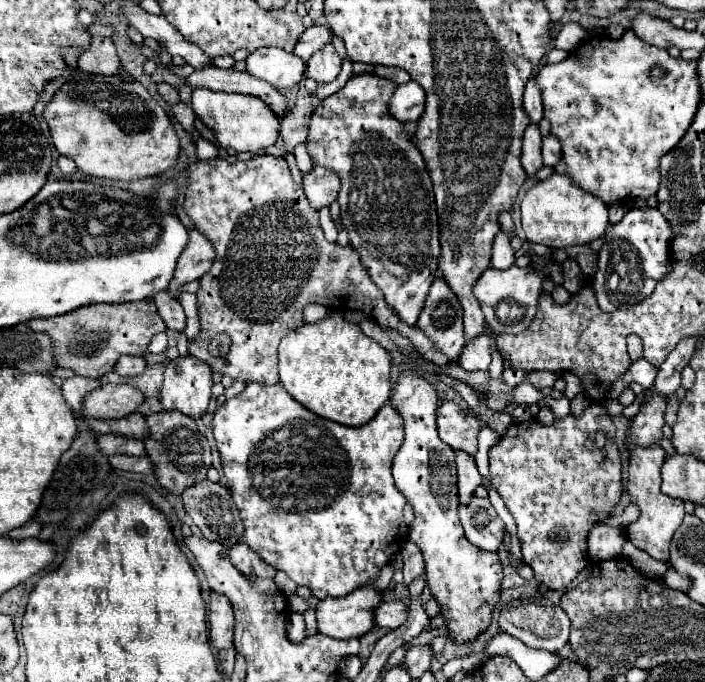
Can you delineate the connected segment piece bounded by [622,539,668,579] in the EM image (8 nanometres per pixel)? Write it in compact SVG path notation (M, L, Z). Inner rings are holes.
M626 539L624 547L622 547L622 557L626 557L640 573L644 573L650 579L662 579L664 571L666 571L666 563L656 561L654 557L650 557L646 551L638 549L636 545L630 543L630 539Z

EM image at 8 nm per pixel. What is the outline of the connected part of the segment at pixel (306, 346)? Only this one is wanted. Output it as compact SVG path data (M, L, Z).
M330 309L328 315L312 325L300 325L292 329L280 343L280 383L284 389L312 413L342 423L358 427L368 423L378 409L388 401L390 391L390 355L374 339L366 337L362 329L342 317L340 309Z

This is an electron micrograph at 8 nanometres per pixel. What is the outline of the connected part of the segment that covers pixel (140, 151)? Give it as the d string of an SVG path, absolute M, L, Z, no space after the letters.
M76 69L74 75L70 75L62 83L60 91L56 91L52 99L46 103L44 119L50 127L50 135L58 153L70 157L76 163L78 171L92 177L104 177L104 179L128 183L128 181L160 175L176 167L178 163L180 143L170 123L170 117L158 105L158 101L142 87L142 83L126 83L116 75L94 75Z

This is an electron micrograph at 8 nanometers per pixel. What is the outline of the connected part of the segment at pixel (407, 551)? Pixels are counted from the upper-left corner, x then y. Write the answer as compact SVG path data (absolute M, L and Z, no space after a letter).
M406 541L406 545L402 547L402 557L404 557L404 569L402 569L404 571L404 583L410 585L414 579L418 579L426 573L422 551L412 541Z

